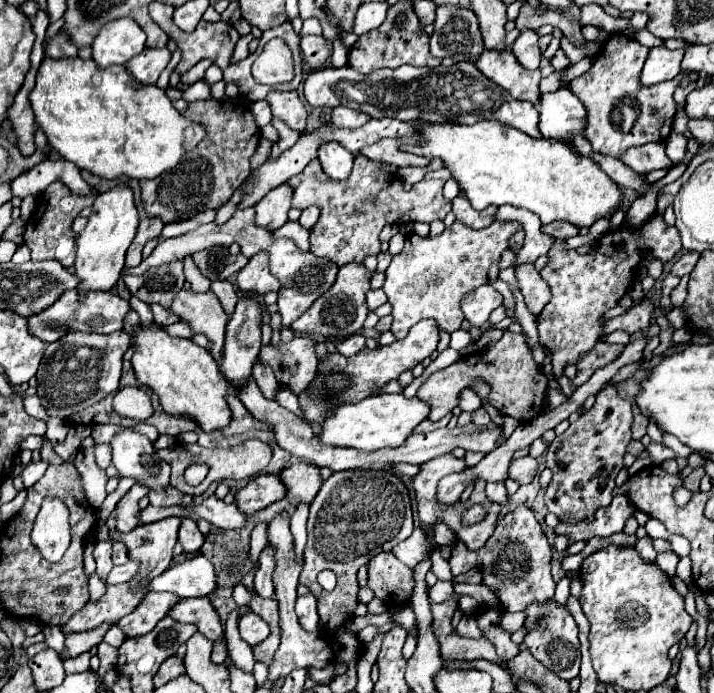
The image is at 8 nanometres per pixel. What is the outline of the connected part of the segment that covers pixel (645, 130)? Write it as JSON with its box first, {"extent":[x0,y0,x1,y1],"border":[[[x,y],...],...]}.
{"extent":[569,34,683,158],"border":[[[613,34],[599,50],[593,66],[583,76],[575,78],[569,88],[587,108],[587,130],[593,150],[597,154],[621,158],[631,146],[643,146],[647,142],[663,142],[671,134],[671,122],[675,116],[673,92],[683,82],[683,74],[653,84],[649,88],[639,86],[639,78],[647,59],[649,48],[641,46],[635,38],[625,34]]]}

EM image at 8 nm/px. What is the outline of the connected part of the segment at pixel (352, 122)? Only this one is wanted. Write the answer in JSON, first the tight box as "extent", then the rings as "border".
{"extent":[331,106,371,128],"border":[[[337,106],[331,112],[331,122],[337,128],[359,128],[363,126],[367,120],[371,120],[369,114],[361,114],[357,108],[345,108],[345,106]]]}

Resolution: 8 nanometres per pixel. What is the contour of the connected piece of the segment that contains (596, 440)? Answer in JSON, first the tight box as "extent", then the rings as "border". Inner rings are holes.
{"extent":[545,384,633,524],"border":[[[609,384],[597,392],[593,408],[587,410],[585,416],[581,416],[577,422],[573,422],[567,428],[567,432],[563,432],[551,442],[545,454],[545,464],[553,472],[553,478],[545,490],[545,504],[549,512],[553,512],[561,522],[569,522],[569,524],[577,524],[581,520],[591,522],[595,510],[611,502],[611,490],[615,486],[615,476],[623,468],[623,454],[631,440],[631,424],[633,424],[631,404],[619,396],[615,384]]]}

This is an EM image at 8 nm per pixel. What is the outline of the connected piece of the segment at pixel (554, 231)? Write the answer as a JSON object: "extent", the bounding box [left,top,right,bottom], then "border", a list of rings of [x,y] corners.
{"extent":[541,222,579,238],"border":[[[553,222],[553,224],[543,226],[541,230],[549,236],[555,236],[555,238],[571,238],[571,236],[579,234],[579,228],[569,224],[569,222]]]}

